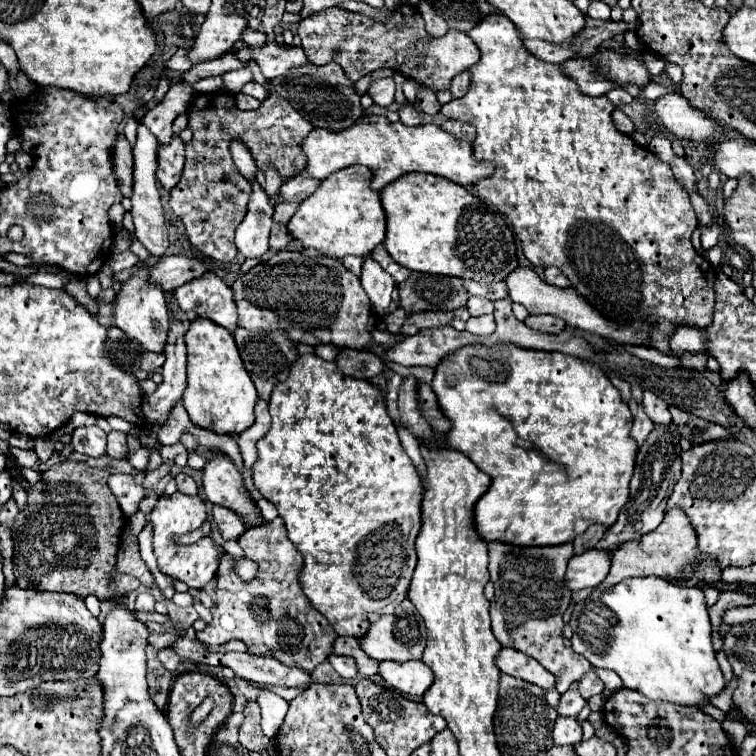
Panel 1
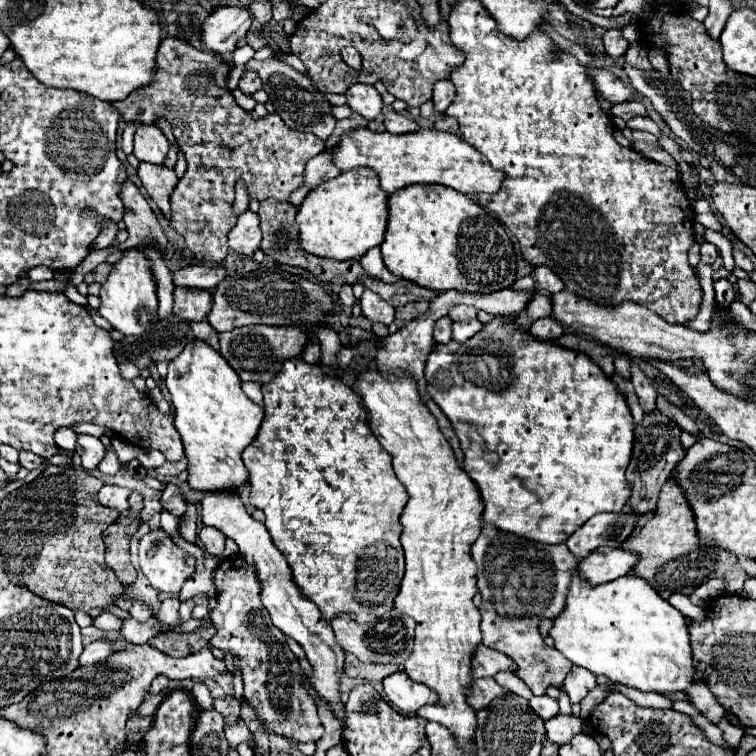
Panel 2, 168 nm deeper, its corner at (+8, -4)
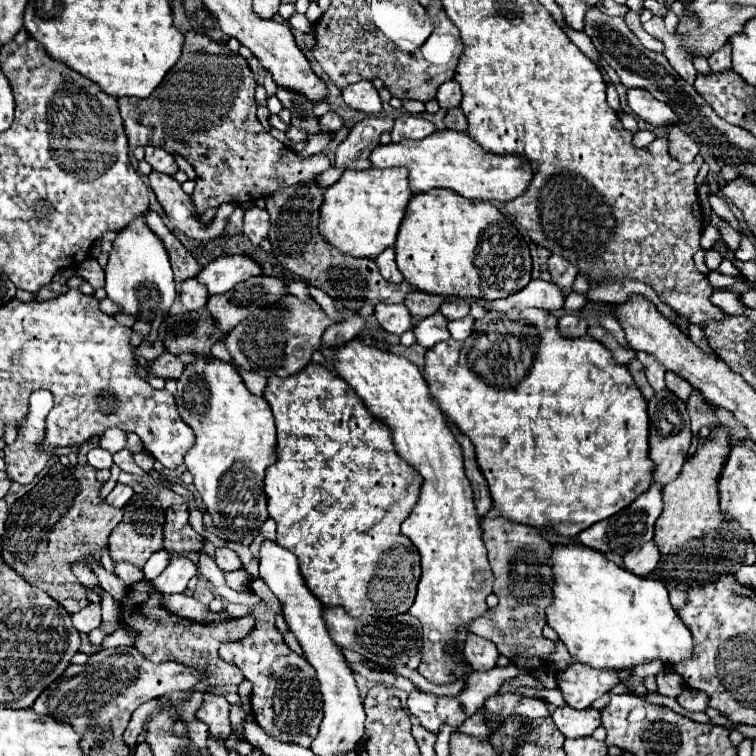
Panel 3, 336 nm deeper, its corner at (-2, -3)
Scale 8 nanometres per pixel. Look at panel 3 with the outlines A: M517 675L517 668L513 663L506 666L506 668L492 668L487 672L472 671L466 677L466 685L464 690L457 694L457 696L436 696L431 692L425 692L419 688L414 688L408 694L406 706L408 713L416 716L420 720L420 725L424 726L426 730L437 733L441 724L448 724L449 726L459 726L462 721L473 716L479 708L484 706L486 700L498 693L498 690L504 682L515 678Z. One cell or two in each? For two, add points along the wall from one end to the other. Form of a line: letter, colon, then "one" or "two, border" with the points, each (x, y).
A: one

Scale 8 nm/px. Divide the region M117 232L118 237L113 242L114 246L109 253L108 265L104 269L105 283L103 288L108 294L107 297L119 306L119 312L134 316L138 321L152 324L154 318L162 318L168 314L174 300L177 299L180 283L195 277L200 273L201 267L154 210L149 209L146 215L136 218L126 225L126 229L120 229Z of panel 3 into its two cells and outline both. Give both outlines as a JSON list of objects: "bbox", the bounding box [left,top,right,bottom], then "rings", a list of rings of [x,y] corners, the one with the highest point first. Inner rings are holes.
[{"bbox":[143,210,201,285],"rings":[[[148,210],[143,219],[147,228],[158,236],[167,251],[173,270],[174,281],[180,285],[183,280],[195,277],[201,271],[200,265],[192,257],[192,254],[186,250],[186,247],[180,243],[180,240],[167,228],[159,214],[154,210]]]},{"bbox":[104,216,179,322],"rings":[[[143,216],[136,218],[126,225],[126,229],[120,229],[118,237],[113,242],[112,251],[109,253],[108,265],[104,269],[105,283],[104,290],[112,302],[119,306],[119,312],[134,316],[136,320],[142,322],[150,322],[154,318],[162,318],[166,316],[170,311],[174,300],[178,296],[179,284],[174,281],[173,270],[171,268],[170,259],[167,256],[167,251],[163,248],[162,242],[158,236],[155,236],[151,230],[147,228],[147,224],[143,219]]]}]

